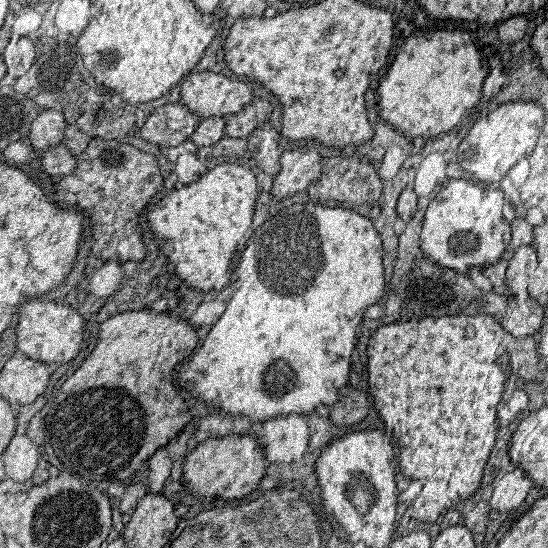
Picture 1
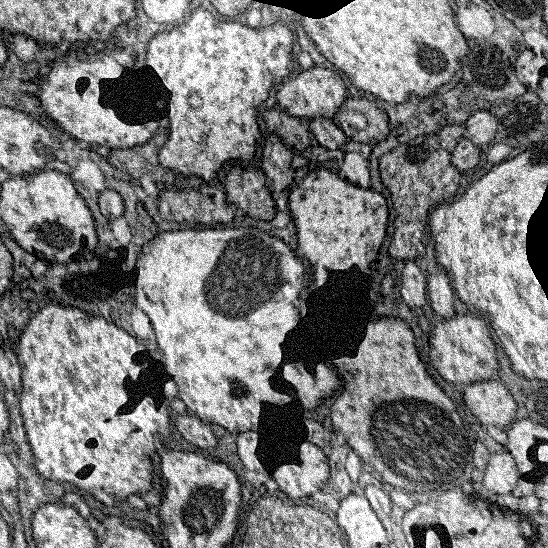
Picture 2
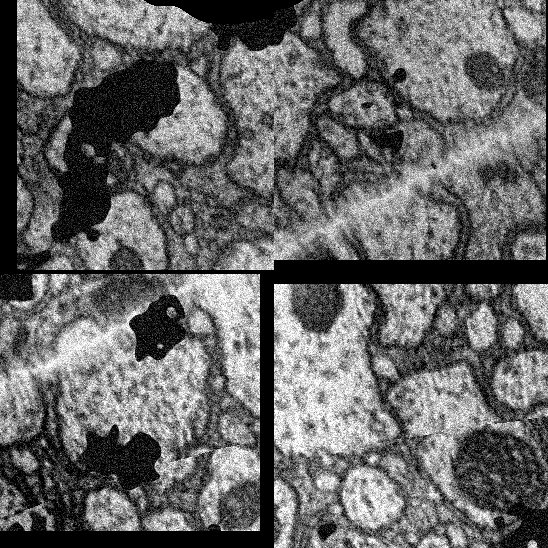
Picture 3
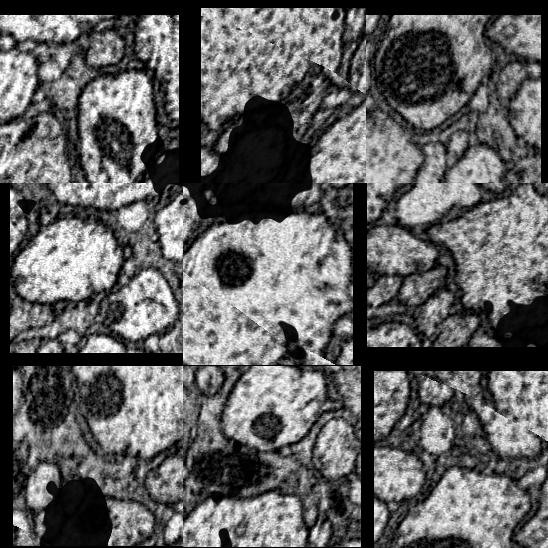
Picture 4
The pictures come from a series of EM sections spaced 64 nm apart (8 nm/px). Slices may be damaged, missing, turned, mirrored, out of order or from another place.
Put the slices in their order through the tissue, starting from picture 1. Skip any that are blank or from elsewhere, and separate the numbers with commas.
1, 2, 3, 4

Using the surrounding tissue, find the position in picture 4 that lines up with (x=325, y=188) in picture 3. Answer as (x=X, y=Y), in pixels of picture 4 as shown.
(x=430, y=330)

